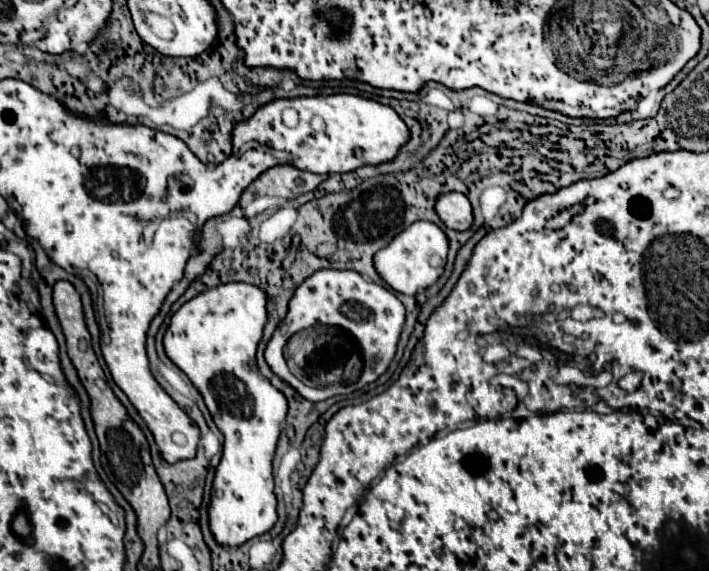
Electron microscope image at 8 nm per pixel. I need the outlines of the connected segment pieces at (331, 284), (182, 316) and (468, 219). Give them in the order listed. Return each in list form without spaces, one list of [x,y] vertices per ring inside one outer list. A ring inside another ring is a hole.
[[[319,270],[313,276],[309,276],[297,290],[295,296],[289,302],[289,312],[285,320],[275,330],[273,338],[267,344],[265,360],[271,366],[271,370],[281,376],[287,384],[291,384],[303,398],[311,402],[327,400],[335,394],[349,394],[353,390],[363,388],[365,384],[375,382],[393,362],[397,344],[401,338],[401,330],[405,324],[405,306],[403,302],[385,286],[379,286],[371,280],[365,280],[355,270]],[[311,324],[335,324],[339,328],[347,328],[361,344],[363,348],[363,376],[355,380],[353,384],[331,384],[323,388],[314,388],[299,384],[295,376],[291,376],[285,360],[283,360],[283,344],[299,330],[309,328]]]
[[[245,282],[221,284],[185,302],[173,314],[171,324],[163,338],[167,356],[189,376],[193,386],[201,392],[215,424],[221,428],[225,436],[223,458],[215,472],[211,506],[209,506],[211,532],[215,534],[215,540],[221,546],[225,544],[241,546],[253,536],[259,536],[271,530],[273,524],[277,522],[277,498],[273,492],[271,460],[275,454],[275,446],[281,434],[283,420],[287,416],[287,398],[263,374],[259,374],[255,366],[257,346],[261,342],[261,332],[267,322],[265,306],[267,306],[267,294],[259,286],[245,284]]]
[[[449,192],[437,198],[435,210],[447,228],[469,230],[473,226],[473,208],[461,192]]]

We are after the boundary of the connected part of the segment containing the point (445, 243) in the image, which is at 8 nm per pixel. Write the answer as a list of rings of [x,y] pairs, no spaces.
[[[413,222],[405,228],[391,244],[375,254],[375,268],[381,278],[395,290],[409,296],[415,296],[419,290],[433,286],[443,274],[449,252],[449,238],[433,222]]]

